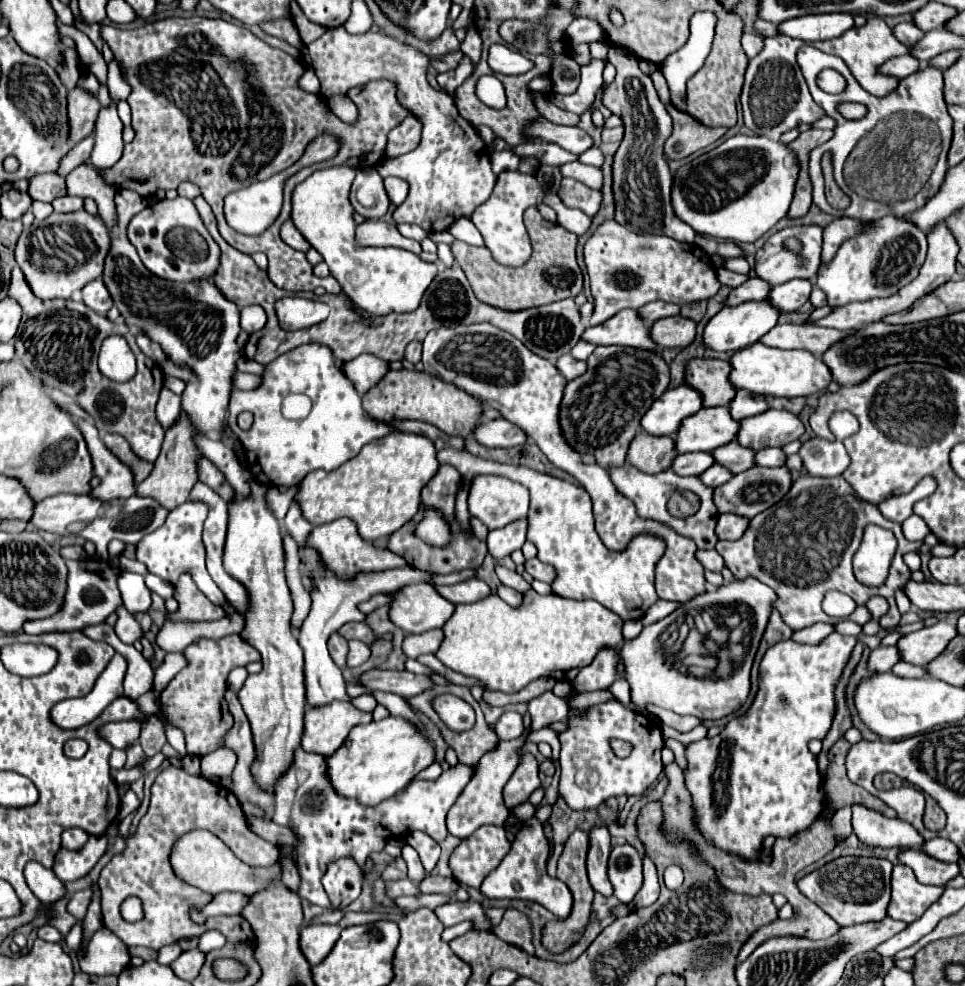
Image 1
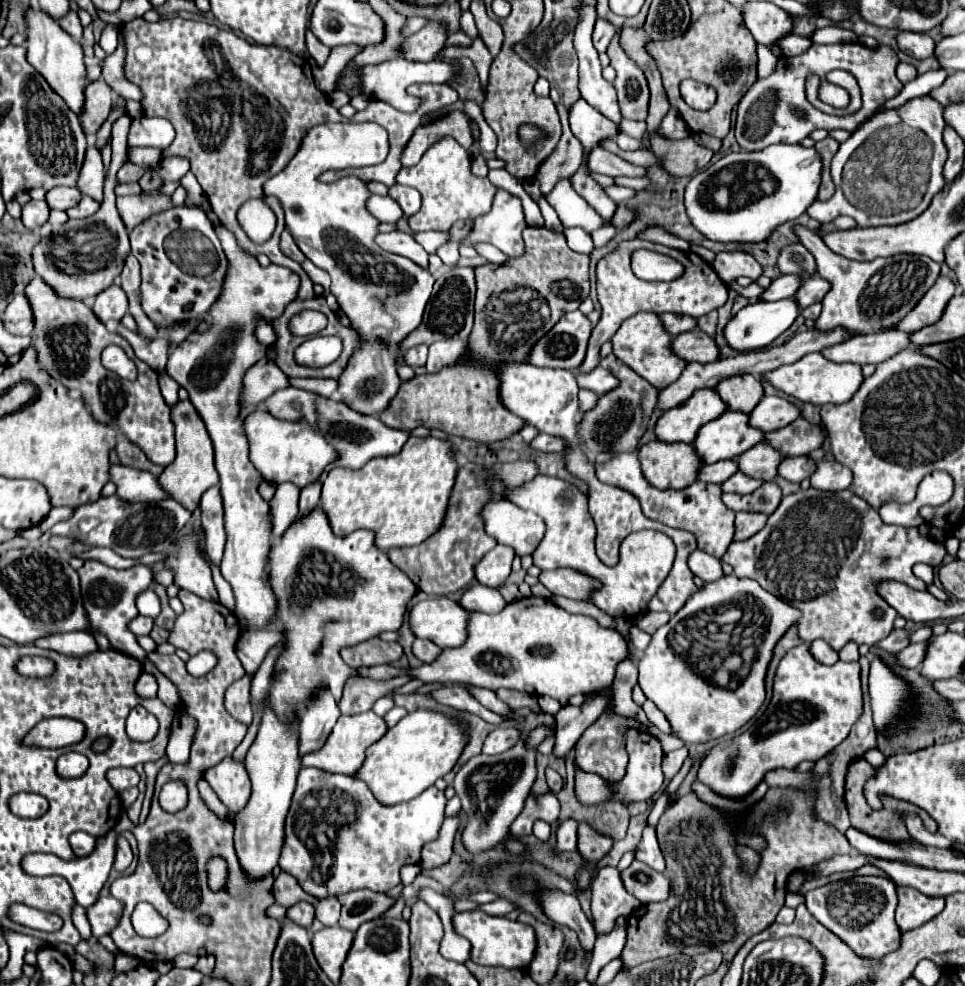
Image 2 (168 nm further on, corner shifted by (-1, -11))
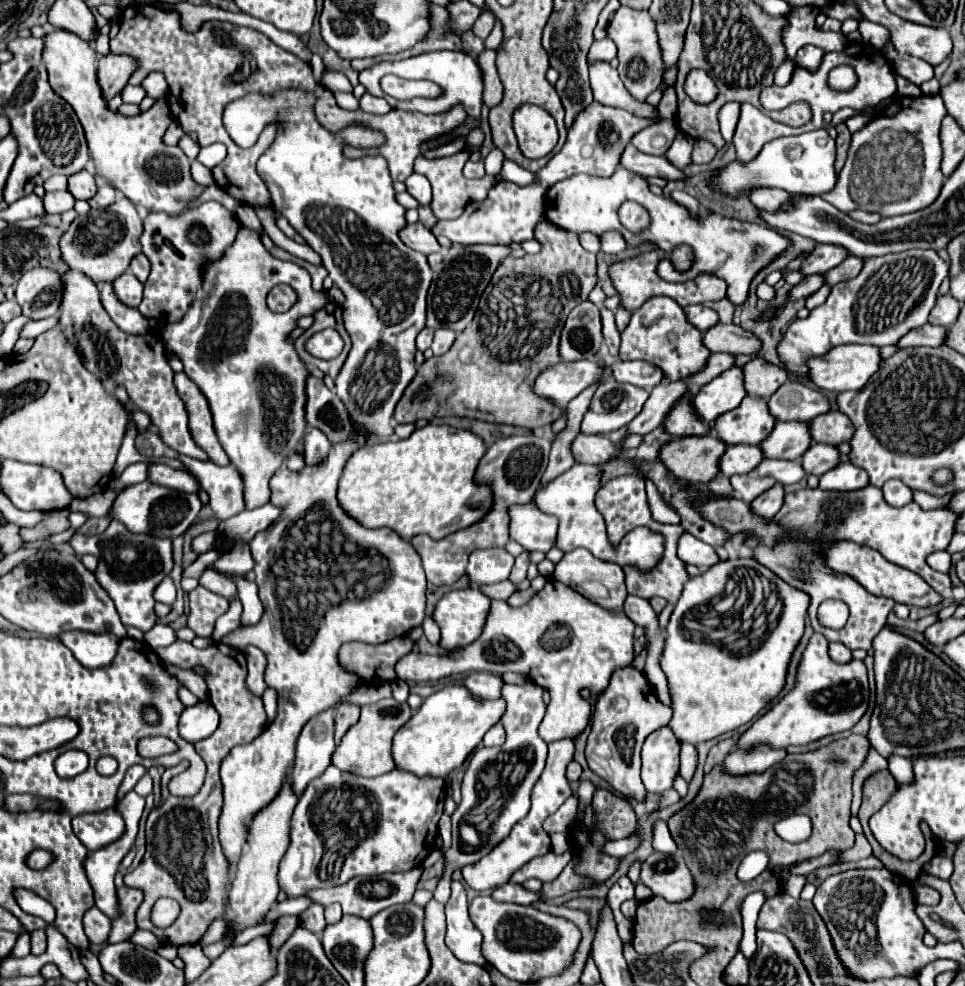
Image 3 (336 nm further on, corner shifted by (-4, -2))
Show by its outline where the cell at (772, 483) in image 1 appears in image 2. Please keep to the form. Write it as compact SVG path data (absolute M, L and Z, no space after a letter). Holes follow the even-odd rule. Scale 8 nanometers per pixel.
M771 481L749 495L723 493L723 503L733 511L759 511L771 515L781 503L781 489Z

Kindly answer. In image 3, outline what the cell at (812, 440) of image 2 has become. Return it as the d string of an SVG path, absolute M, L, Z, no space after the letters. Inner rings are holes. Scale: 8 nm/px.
M830 410L828 414L820 414L818 418L812 418L808 426L814 442L836 446L840 442L848 442L848 438L852 436L852 422L848 420L848 416L844 416L838 410Z

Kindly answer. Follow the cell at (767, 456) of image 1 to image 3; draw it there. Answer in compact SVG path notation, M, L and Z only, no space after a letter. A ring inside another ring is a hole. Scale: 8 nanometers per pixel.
M812 444L804 454L802 454L802 468L806 474L820 476L826 470L832 470L840 462L836 446L828 444Z

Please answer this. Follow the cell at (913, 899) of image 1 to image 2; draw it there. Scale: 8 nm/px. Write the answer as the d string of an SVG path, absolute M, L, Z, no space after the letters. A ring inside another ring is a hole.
M897 887L899 905L897 905L897 925L901 931L911 931L935 915L939 915L945 907L945 899L941 897L925 897L913 887Z

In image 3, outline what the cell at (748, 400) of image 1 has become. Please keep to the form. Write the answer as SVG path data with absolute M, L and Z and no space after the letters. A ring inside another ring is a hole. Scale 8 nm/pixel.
M786 382L768 400L768 410L776 420L812 420L830 410L828 400L820 390Z

